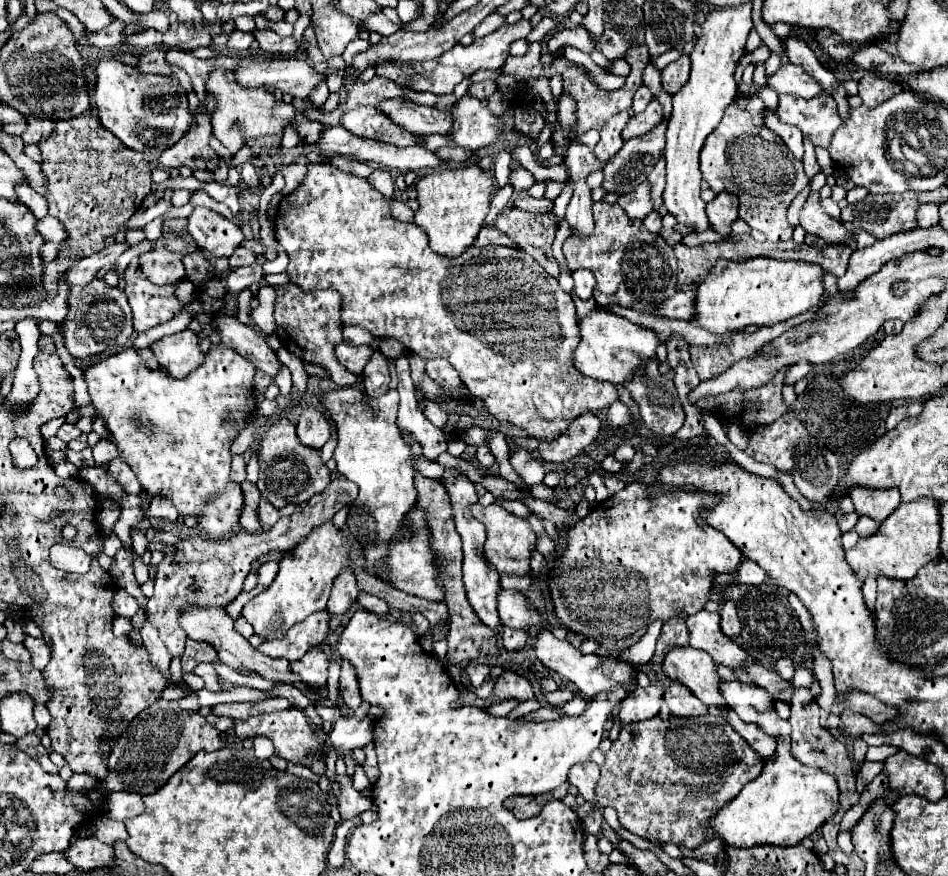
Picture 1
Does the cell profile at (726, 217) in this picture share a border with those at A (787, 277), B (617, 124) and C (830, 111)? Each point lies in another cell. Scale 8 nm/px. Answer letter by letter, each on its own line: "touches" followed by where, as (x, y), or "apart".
A: apart
B: apart
C: apart

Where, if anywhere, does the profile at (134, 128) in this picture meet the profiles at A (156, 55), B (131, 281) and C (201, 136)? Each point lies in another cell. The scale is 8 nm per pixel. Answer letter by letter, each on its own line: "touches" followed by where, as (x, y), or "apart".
A: touches (152, 72)
B: apart
C: touches (177, 141)

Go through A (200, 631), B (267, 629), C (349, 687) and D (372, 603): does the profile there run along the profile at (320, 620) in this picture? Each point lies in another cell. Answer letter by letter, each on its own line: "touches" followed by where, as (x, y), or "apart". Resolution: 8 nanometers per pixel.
A: touches (270, 656)
B: touches (294, 625)
C: apart
D: apart

